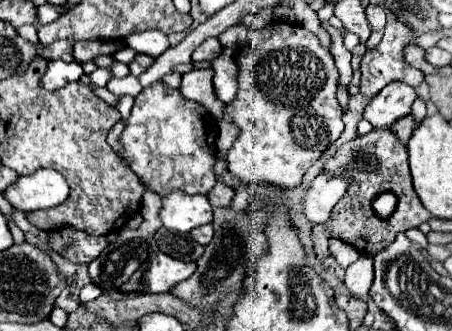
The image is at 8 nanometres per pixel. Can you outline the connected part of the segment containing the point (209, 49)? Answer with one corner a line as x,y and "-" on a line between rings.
207,38
201,46
195,48
193,62
205,62
205,60
211,62
211,60
215,60
221,54
221,50
223,50
223,46
219,44
217,38

